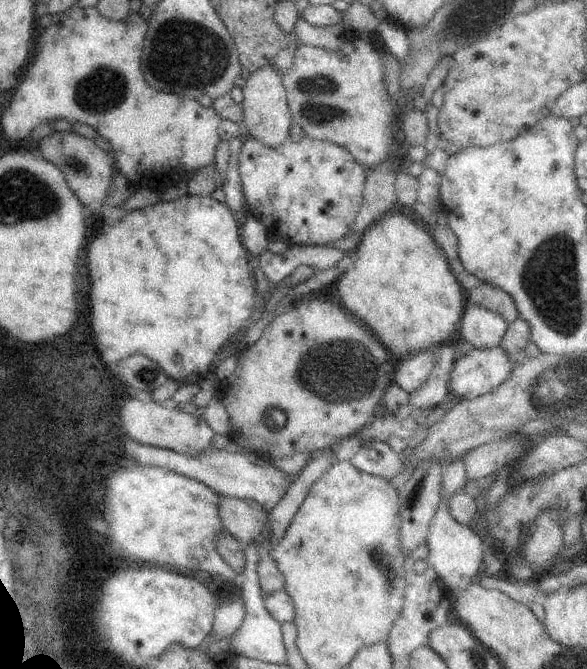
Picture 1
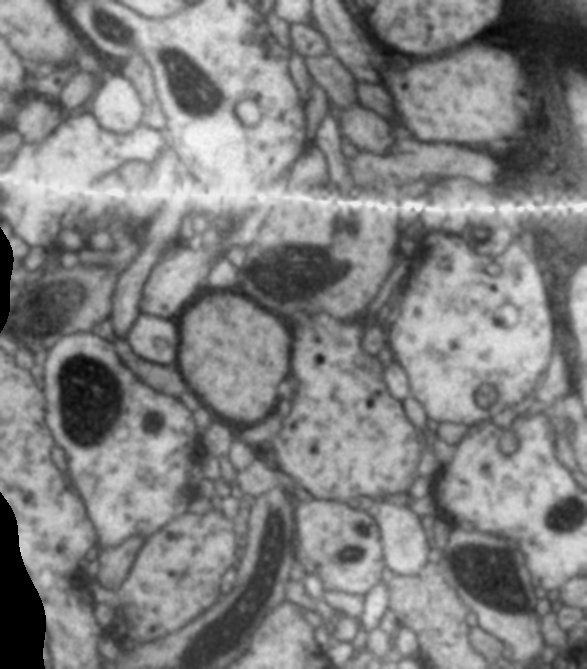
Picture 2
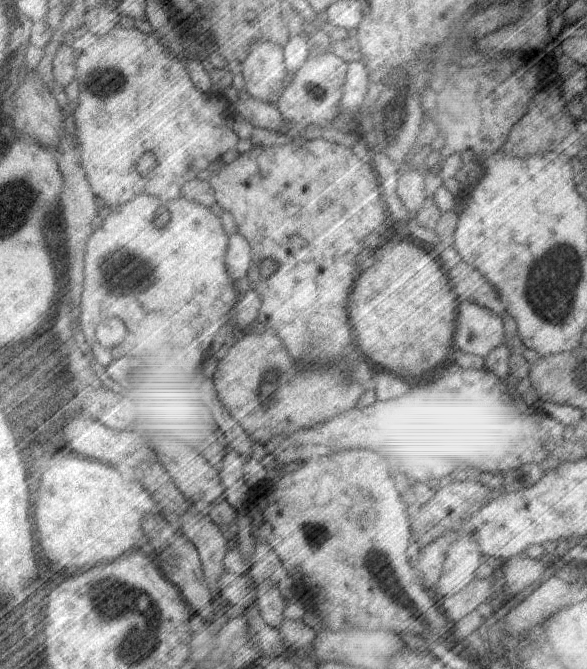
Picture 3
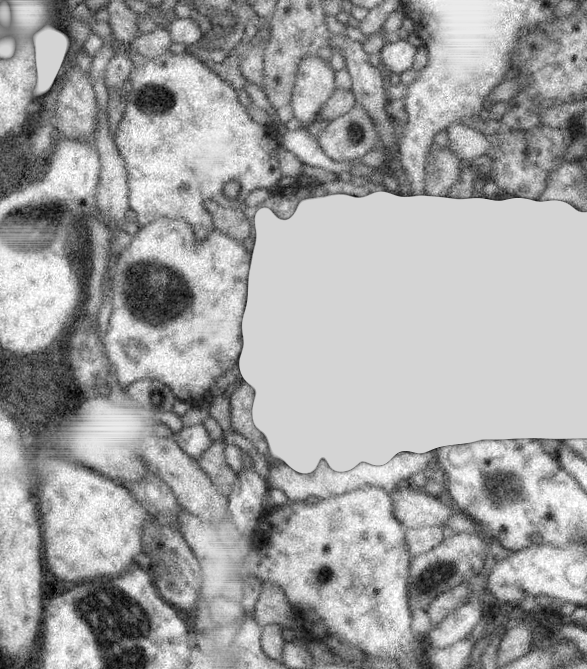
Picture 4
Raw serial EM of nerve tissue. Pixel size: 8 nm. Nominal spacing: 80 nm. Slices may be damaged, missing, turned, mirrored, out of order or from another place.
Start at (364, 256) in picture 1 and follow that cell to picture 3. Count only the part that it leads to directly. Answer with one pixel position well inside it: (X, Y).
(403, 315)

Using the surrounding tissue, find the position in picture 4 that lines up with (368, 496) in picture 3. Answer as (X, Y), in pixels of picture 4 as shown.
(379, 538)

